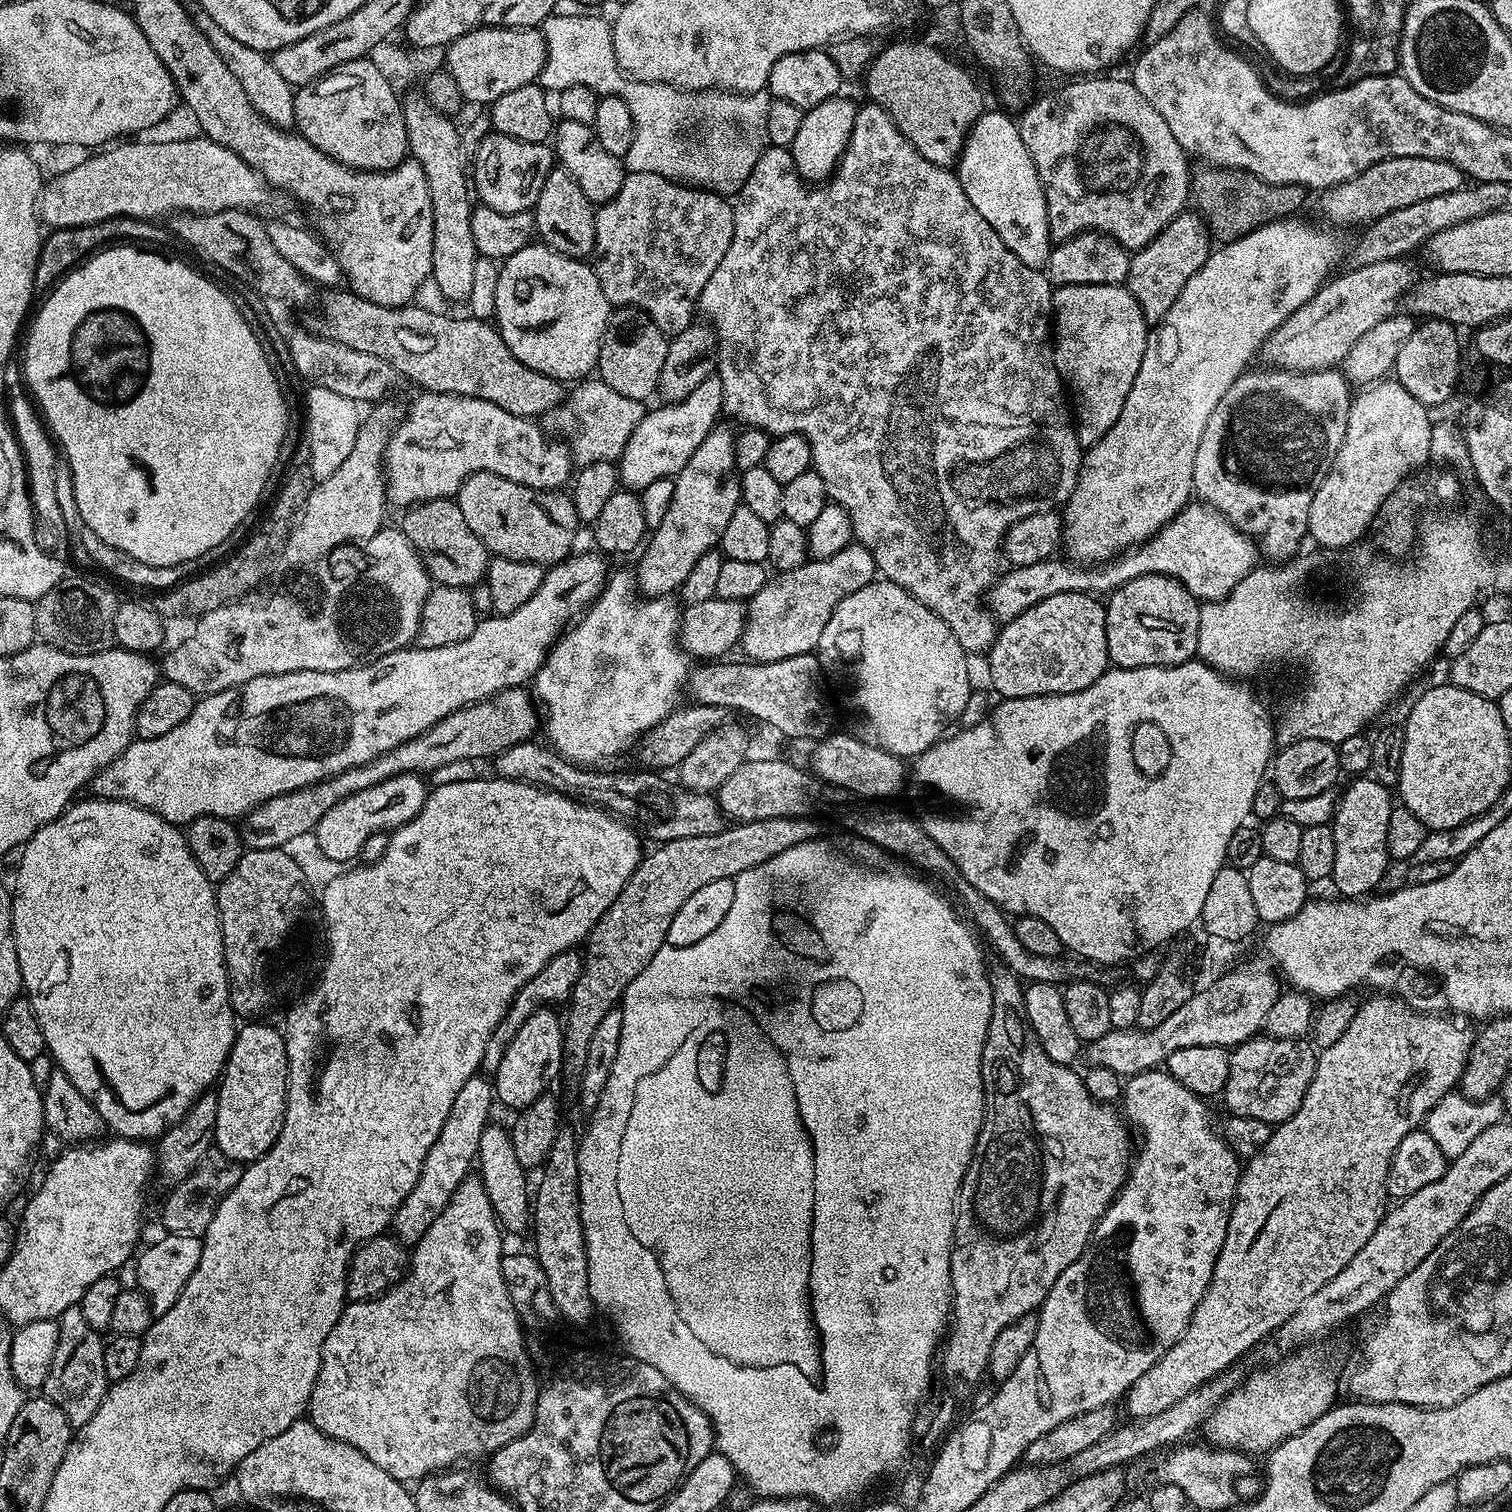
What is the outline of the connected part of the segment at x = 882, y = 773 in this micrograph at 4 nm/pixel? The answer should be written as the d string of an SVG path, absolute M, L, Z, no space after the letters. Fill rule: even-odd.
M833 731L823 737L815 745L812 756L816 759L814 775L819 780L825 780L835 788L845 788L846 791L861 796L863 800L891 801L903 790L909 779L910 772L905 761L899 756L890 754L878 746L870 746L860 739L859 735L848 732Z

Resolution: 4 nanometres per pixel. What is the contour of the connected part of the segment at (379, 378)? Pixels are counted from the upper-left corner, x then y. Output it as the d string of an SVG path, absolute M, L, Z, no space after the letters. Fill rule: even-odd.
M307 327L296 328L287 333L288 349L295 375L309 380L309 385L326 390L334 390L334 394L342 394L342 398L350 398L357 402L372 400L380 402L385 399L388 387L398 380L398 373L382 358L374 358L374 354L362 354L362 350L350 350L350 346L342 346L342 342L327 340Z

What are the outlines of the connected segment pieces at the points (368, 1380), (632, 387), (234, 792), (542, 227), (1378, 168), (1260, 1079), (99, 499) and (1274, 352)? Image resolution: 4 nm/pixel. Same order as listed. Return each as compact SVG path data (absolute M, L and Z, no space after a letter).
M479 1175L465 1176L458 1190L454 1190L442 1214L438 1214L438 1218L430 1222L430 1230L426 1230L426 1234L422 1234L420 1241L411 1249L408 1275L383 1296L378 1296L374 1300L349 1303L338 1322L334 1322L334 1330L330 1330L322 1346L320 1369L308 1403L307 1419L332 1440L341 1440L357 1448L362 1455L370 1458L370 1462L374 1462L374 1466L382 1466L386 1474L401 1482L419 1482L434 1472L442 1472L459 1465L456 1463L467 1456L487 1457L502 1446L514 1442L522 1434L526 1434L532 1427L533 1418L536 1417L538 1381L532 1357L528 1355L525 1329L514 1310L514 1302L510 1302L510 1294L506 1294L506 1282L502 1282L502 1258L506 1251L503 1238L505 1239L500 1222L490 1206L490 1198L486 1194L484 1183L481 1182Z
M616 308L609 315L608 328L600 343L598 376L623 397L643 402L657 395L659 374L666 359L669 337L639 308Z
M593 550L573 554L559 564L551 565L530 602L505 616L492 614L489 620L481 619L474 634L454 646L399 648L377 660L337 672L302 670L259 676L237 688L227 688L213 696L197 699L196 708L182 726L174 726L170 734L158 738L133 739L120 756L115 756L90 781L90 788L96 791L93 793L97 797L125 800L158 814L166 822L187 826L199 816L220 816L235 821L236 816L245 817L253 808L278 794L310 788L320 780L362 766L378 758L378 754L394 750L394 746L433 728L442 722L442 718L467 704L488 700L495 692L507 688L527 685L544 665L552 645L588 605L595 602L608 583L610 567L607 562L599 551Z
M554 170L542 182L542 194L534 209L534 232L537 237L558 254L566 254L575 260L592 256L594 250L594 206L582 194L582 186L574 182L569 172Z
M1388 156L1382 162L1360 171L1354 178L1325 189L1319 195L1318 208L1334 224L1364 224L1401 209L1402 206L1410 206L1438 194L1452 193L1462 188L1465 182L1464 172L1458 170L1453 163L1432 158Z
M1257 1034L1230 1052L1230 1074L1222 1093L1222 1101L1231 1115L1258 1118L1270 1125L1288 1120L1302 1106L1302 1098L1314 1078L1317 1053L1303 1039L1279 1040Z
M105 247L73 268L47 293L48 301L41 306L28 336L28 345L24 348L22 376L32 387L31 395L55 443L62 452L64 447L68 455L66 466L72 472L74 498L78 502L82 522L94 530L102 542L130 554L130 558L138 558L138 562L146 562L146 566L174 566L196 560L204 556L206 550L214 550L218 542L233 539L236 527L259 506L260 499L266 494L274 462L278 459L278 450L290 436L290 409L276 372L270 362L266 362L266 354L262 354L258 338L254 338L254 330L246 326L246 318L242 318L240 308L234 306L227 291L215 279L208 277L207 280L202 273L195 272L180 260L167 260L156 252L143 252L140 248L143 247Z
M1404 258L1382 260L1361 268L1348 268L1341 276L1333 275L1310 302L1298 306L1298 310L1266 338L1259 350L1265 365L1284 368L1287 372L1317 372L1343 365L1354 342L1358 342L1366 330L1393 315L1403 296L1417 283L1418 275L1408 262Z

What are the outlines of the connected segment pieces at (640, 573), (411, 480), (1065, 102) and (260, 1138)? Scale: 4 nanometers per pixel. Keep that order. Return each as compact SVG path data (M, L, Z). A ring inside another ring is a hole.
M723 426L712 428L702 446L691 455L690 462L686 462L674 478L674 499L670 502L670 510L666 512L666 518L662 518L662 526L647 537L639 553L640 565L634 568L636 587L645 597L675 593L686 574L694 570L694 562L719 545L730 517L742 503L740 472L735 460L736 437L735 431Z
M421 391L419 395L406 408L406 415L400 423L393 428L384 451L384 478L389 505L397 504L400 510L407 510L412 505L427 500L455 497L464 485L465 478L475 472L492 472L510 482L545 490L560 490L565 487L564 483L569 483L574 472L569 445L559 439L549 438L535 419L515 416L510 414L510 410L502 410L502 406L494 406L494 402L486 402L482 398L425 391Z
M1100 74L1095 78L1076 78L1073 84L1060 88L1057 92L1048 92L1044 97L1033 99L1027 108L1019 113L1018 123L1022 142L1026 142L1026 150L1030 150L1030 158L1034 162L1034 170L1038 170L1038 182L1042 182L1042 190L1046 198L1046 218L1053 241L1069 240L1079 232L1103 232L1105 236L1114 238L1123 248L1135 250L1144 248L1167 224L1185 211L1190 200L1190 157L1182 146L1178 146L1178 138L1170 134L1170 126L1166 126L1166 118L1138 94L1131 79L1107 80L1107 75Z
M244 1022L218 1081L218 1122L214 1144L231 1160L251 1162L262 1158L274 1146L282 1130L288 1101L288 1059L284 1034L279 1027Z

